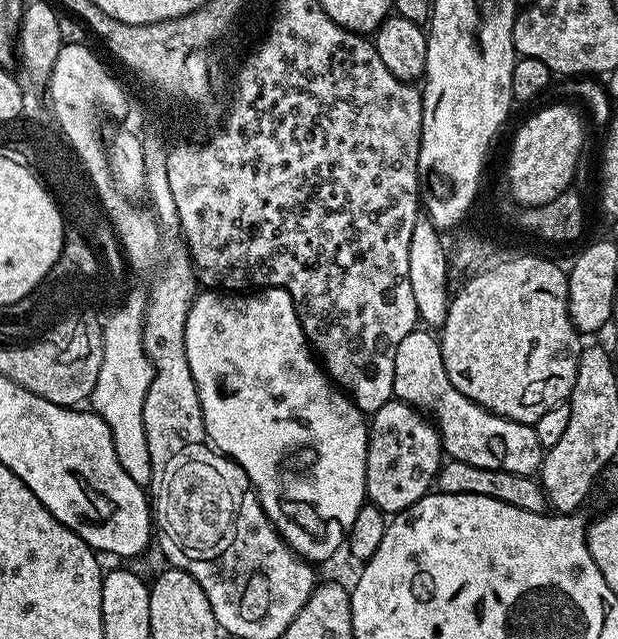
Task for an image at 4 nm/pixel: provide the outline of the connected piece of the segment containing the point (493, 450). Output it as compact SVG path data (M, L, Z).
M418 328L403 336L399 348L395 348L393 397L431 416L440 431L444 453L452 461L530 476L540 471L543 447L539 444L536 429L530 423L491 414L456 390L449 382L436 333Z

